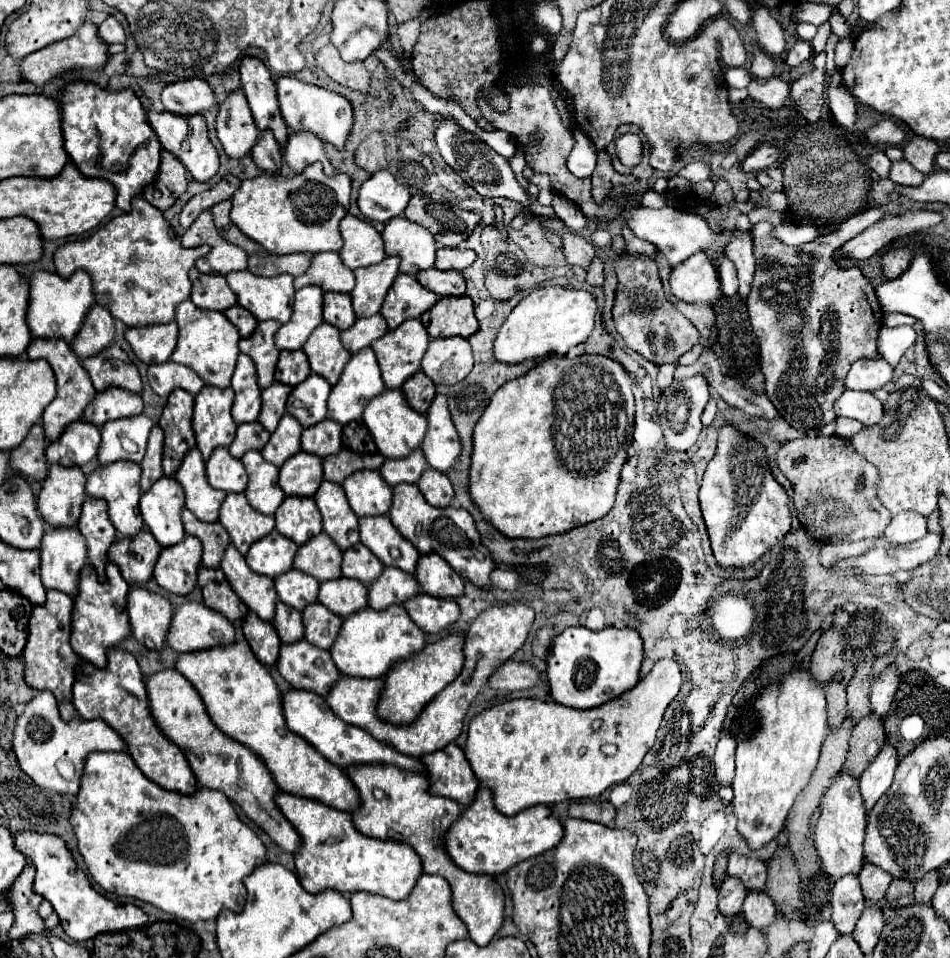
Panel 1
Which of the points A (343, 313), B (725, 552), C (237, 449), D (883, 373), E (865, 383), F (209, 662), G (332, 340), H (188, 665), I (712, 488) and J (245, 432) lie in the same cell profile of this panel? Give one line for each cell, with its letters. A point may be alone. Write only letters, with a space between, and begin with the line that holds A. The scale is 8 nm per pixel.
A
B I
C J
D E
F H
G

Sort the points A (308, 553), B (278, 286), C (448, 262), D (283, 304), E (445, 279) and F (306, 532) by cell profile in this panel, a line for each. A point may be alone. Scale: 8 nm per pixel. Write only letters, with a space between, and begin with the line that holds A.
A
B D
C
E
F

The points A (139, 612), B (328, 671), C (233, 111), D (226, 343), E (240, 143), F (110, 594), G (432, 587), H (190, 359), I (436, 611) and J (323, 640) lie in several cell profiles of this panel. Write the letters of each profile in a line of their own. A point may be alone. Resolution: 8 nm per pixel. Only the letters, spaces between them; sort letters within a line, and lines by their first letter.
A
B
C E
D H
F
G
I
J

